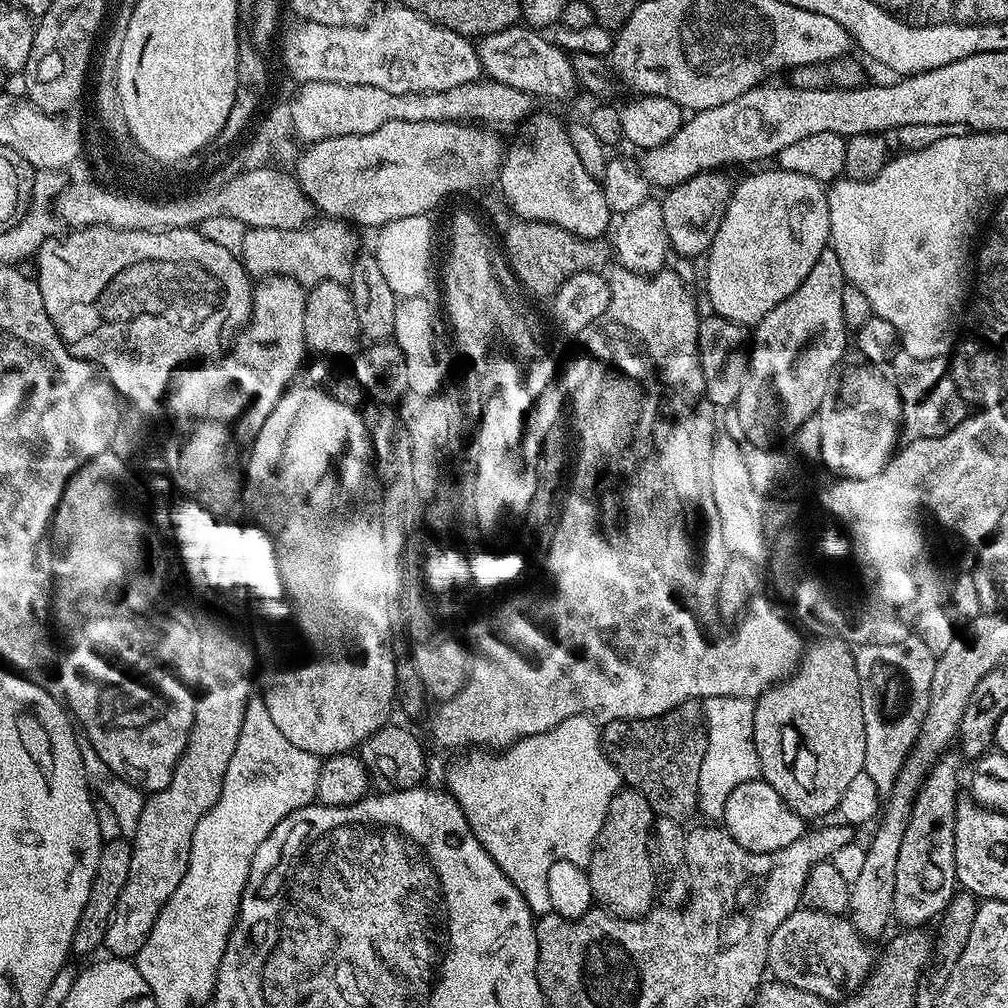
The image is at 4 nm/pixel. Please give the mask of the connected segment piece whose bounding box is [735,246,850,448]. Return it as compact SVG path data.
M826 247L822 254L818 254L814 270L806 274L806 282L802 282L802 286L798 286L798 290L790 294L790 298L778 302L778 306L774 306L774 310L770 310L770 314L766 314L766 318L755 325L750 336L748 373L742 382L742 394L738 394L735 402L740 423L739 435L745 441L748 439L749 445L757 448L779 445L785 438L793 436L807 419L819 413L828 385L832 383L834 373L845 359L844 351L850 348L850 329L842 318L842 290L845 283L838 254L834 254L832 247Z

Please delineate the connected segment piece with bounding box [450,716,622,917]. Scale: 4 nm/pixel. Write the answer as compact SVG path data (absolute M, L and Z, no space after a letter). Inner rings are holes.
M591 716L566 718L566 722L546 730L542 734L534 734L527 736L525 740L518 740L515 744L497 751L495 754L488 750L472 750L465 756L468 757L458 761L452 768L452 785L450 785L452 797L458 802L462 814L466 814L466 822L470 822L470 830L474 830L478 842L482 842L486 854L490 854L490 858L498 864L502 874L506 874L506 878L510 878L510 882L514 882L514 886L518 886L522 898L526 898L532 913L537 917L549 915L552 907L550 906L550 894L546 890L546 878L550 874L550 866L554 866L554 862L559 860L572 860L578 865L583 865L587 861L588 857L592 855L592 847L596 845L596 839L602 830L602 822L606 822L610 802L614 798L614 794L621 791L622 788L618 770L608 761L608 756L601 745L600 728L597 721Z

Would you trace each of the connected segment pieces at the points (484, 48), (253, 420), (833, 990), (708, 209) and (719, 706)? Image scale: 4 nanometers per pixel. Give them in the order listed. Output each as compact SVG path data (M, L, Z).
M517 26L481 36L478 51L483 75L494 82L502 82L502 86L514 86L514 90L528 92L534 98L541 96L544 100L564 100L572 91L577 91L571 55L531 27Z
M265 276L252 293L252 318L231 349L219 358L193 363L173 374L166 393L168 412L183 426L197 420L230 422L237 441L251 445L274 406L297 383L296 375L301 375L306 364L304 352L308 351L304 285L289 276Z
M801 906L774 930L767 971L773 981L818 994L829 1002L839 1002L846 993L857 992L872 972L874 952L872 956L868 944L871 943L857 932L847 915L822 914Z
M723 171L700 172L685 183L669 189L662 198L663 226L666 230L669 247L680 256L694 258L705 255L712 245L714 234L721 226L725 206L732 196L733 181Z
M711 696L702 701L704 720L708 724L708 753L704 756L700 771L701 813L709 816L709 821L721 819L726 810L726 798L730 798L736 786L750 782L760 776L758 750L754 746L755 703L746 698L733 696Z

